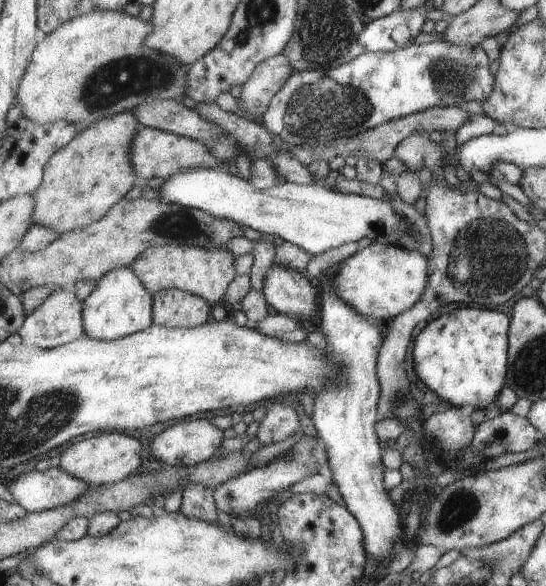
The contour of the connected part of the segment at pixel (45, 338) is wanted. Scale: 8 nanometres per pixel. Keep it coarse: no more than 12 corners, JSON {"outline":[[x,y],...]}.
{"outline":[[54,289],[25,316],[22,345],[52,349],[82,335],[82,303]]}

